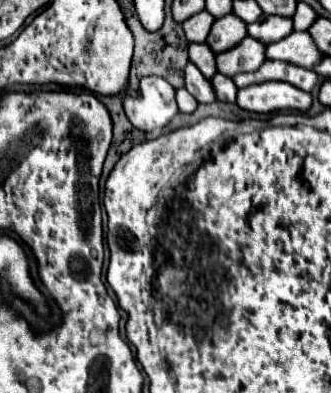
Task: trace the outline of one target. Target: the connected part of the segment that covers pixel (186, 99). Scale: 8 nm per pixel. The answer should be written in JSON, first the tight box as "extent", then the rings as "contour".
{"extent":[176,88,198,114],"contour":[[[180,88],[180,90],[176,90],[176,102],[178,102],[178,108],[180,108],[180,112],[184,112],[184,114],[190,114],[190,112],[194,112],[196,110],[196,106],[198,106],[198,102],[196,102],[196,98],[186,90],[186,88]]]}

